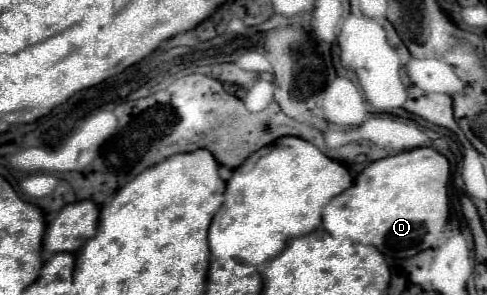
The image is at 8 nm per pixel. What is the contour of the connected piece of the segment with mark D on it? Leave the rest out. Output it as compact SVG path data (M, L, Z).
M415 148L367 164L353 186L323 208L323 228L339 238L369 244L393 260L411 258L433 246L449 218L449 162L433 148Z

